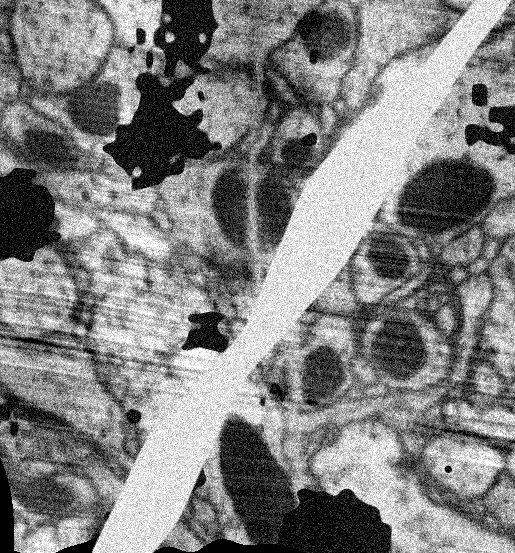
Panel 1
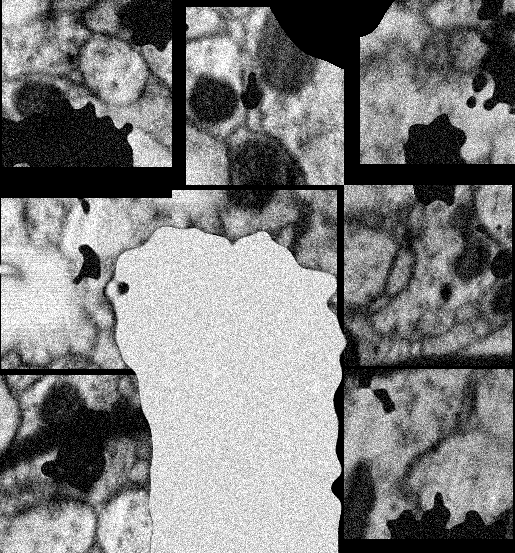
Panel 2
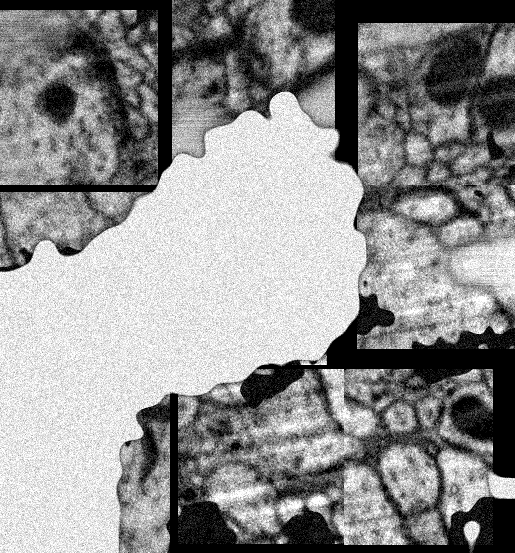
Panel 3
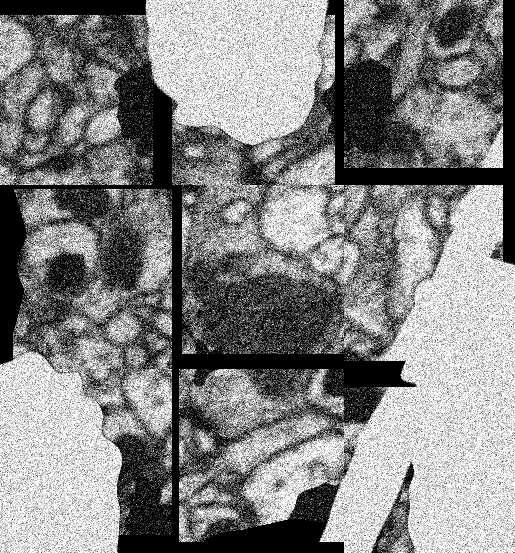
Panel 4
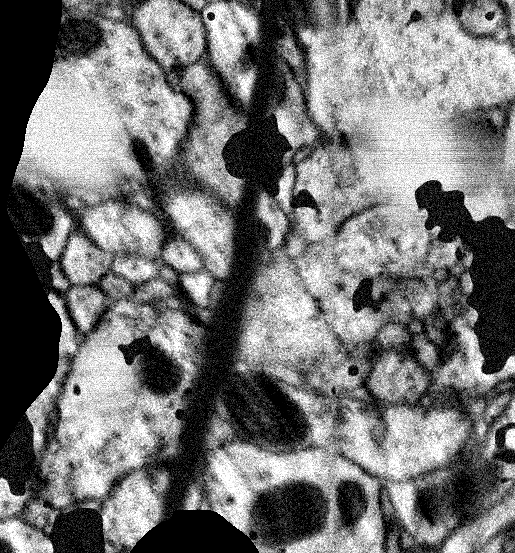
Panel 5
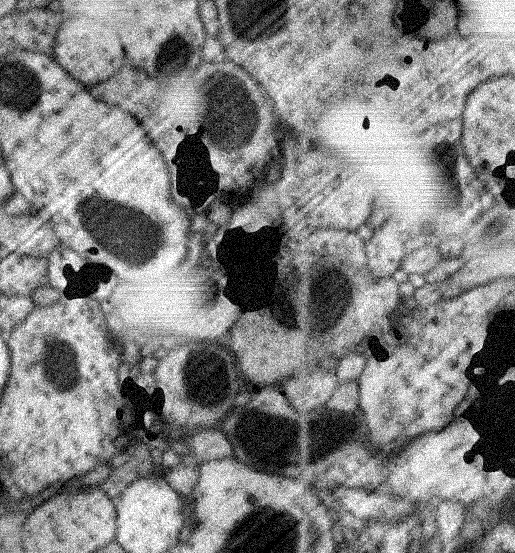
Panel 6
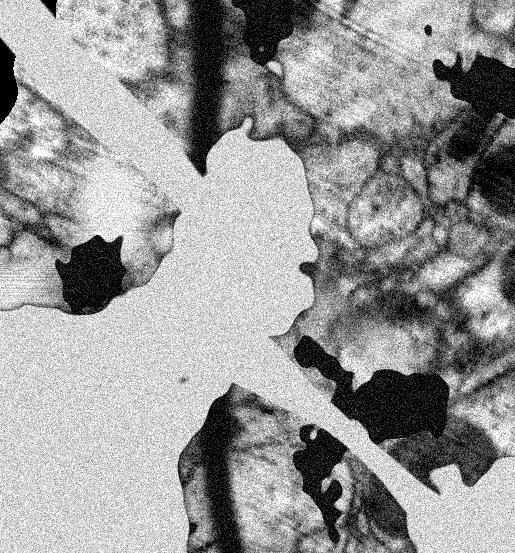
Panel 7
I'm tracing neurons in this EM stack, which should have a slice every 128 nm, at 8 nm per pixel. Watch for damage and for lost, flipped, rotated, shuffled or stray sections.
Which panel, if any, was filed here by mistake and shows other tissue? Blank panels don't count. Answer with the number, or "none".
4

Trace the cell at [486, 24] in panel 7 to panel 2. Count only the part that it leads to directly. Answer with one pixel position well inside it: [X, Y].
[470, 49]

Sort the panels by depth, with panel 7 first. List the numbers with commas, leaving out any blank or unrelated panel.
7, 3, 5, 6, 2, 1

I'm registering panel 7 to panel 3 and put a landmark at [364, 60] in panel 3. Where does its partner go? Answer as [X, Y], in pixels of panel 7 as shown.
[374, 118]

